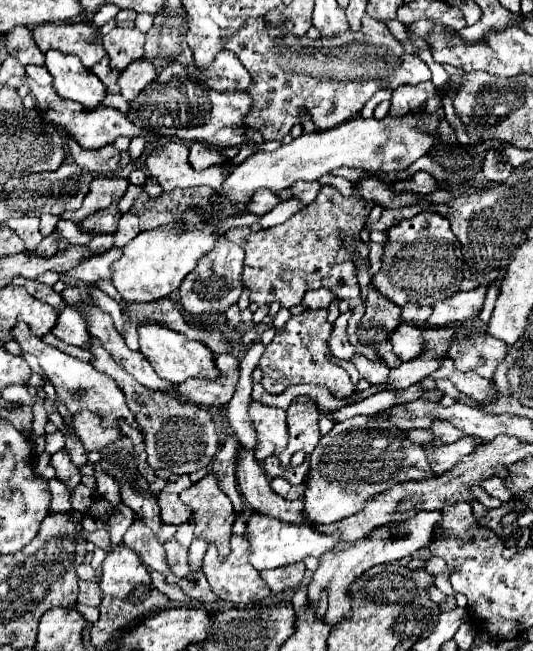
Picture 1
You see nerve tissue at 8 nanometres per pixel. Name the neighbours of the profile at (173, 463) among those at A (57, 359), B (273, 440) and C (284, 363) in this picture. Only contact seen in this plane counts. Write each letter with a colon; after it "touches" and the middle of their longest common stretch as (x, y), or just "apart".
A: touches (119, 388)
B: apart
C: apart

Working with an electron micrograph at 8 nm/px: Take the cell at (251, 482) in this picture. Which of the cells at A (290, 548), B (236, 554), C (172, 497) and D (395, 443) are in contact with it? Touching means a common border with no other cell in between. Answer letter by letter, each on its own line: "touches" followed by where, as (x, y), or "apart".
A: touches (281, 519)
B: apart
C: apart
D: touches (304, 514)

